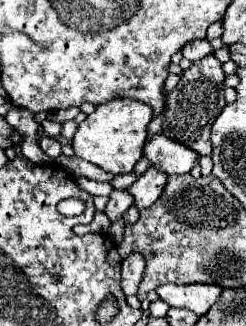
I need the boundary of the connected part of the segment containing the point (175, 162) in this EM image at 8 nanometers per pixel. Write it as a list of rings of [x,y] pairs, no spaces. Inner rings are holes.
[[[157,135],[151,141],[147,141],[143,147],[143,153],[153,167],[157,167],[159,171],[165,171],[167,175],[189,173],[195,167],[195,161],[199,159],[195,151],[191,151],[189,147],[177,141],[167,139],[165,135]]]

